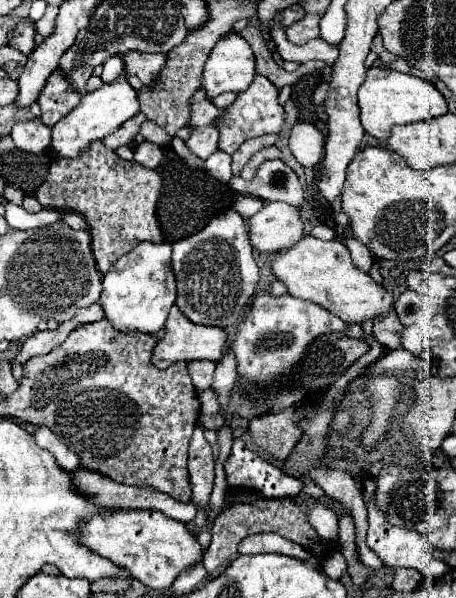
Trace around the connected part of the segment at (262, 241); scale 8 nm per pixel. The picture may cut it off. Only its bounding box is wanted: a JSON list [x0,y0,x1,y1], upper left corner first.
[248,202,304,254]

